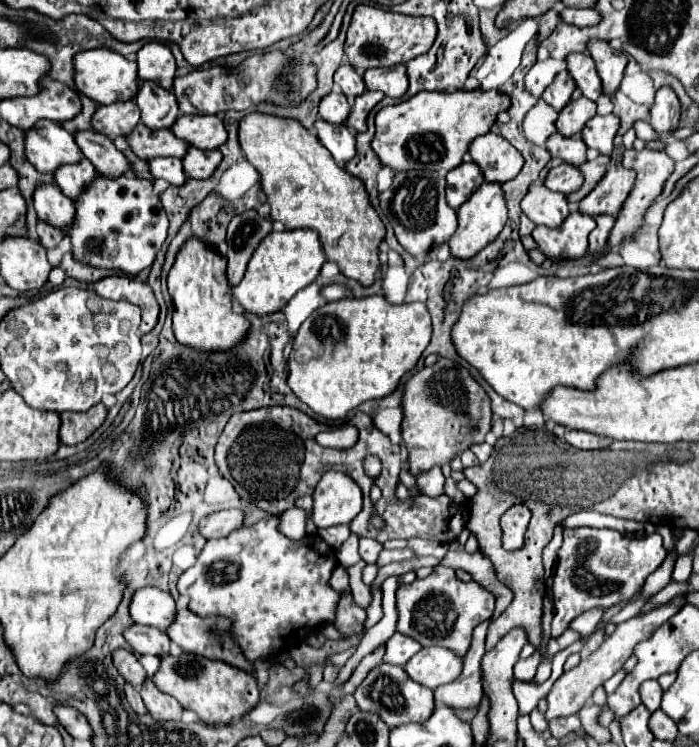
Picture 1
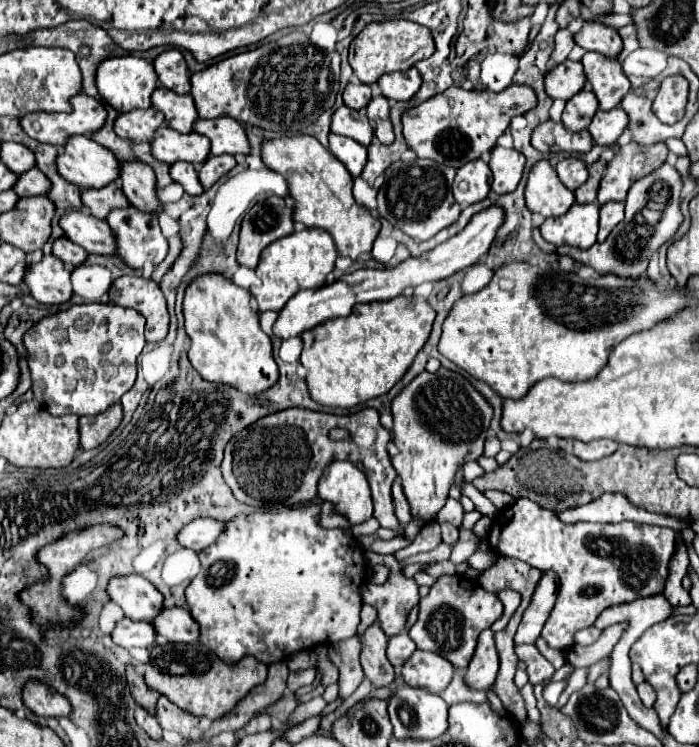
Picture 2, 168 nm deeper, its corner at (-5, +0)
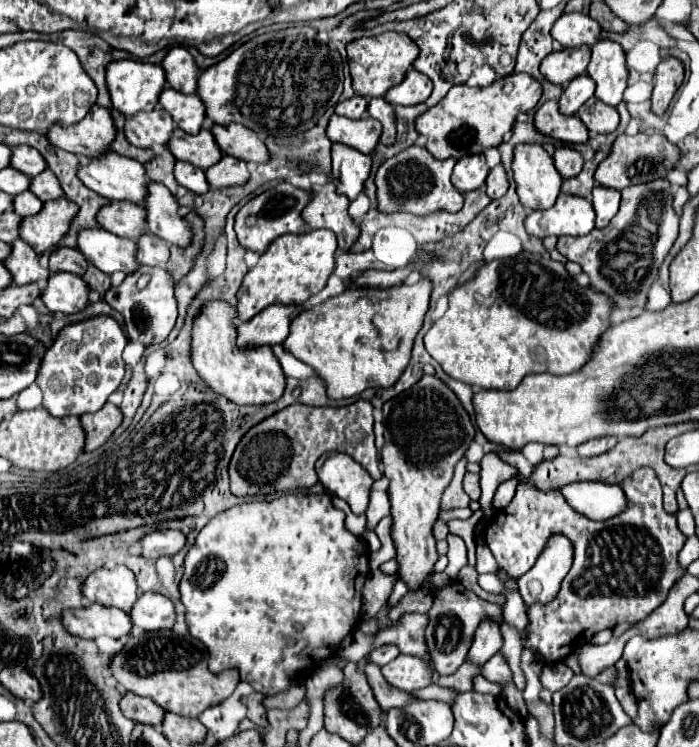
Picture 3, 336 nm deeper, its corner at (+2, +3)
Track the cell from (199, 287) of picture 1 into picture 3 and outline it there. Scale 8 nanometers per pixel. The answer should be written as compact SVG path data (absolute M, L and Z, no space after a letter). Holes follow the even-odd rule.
M210 300L204 304L204 308L200 308L200 314L196 314L192 322L192 366L216 394L222 394L236 404L274 402L284 392L284 372L280 370L280 364L276 362L270 346L238 346L238 330L234 326L234 318L236 310L226 300Z

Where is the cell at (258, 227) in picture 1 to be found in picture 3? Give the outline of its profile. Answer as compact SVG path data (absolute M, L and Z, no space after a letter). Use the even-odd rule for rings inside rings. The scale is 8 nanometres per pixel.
M280 182L278 186L262 192L260 196L252 198L250 202L246 202L240 208L240 212L236 214L236 226L234 226L240 246L246 248L246 250L252 250L252 252L262 254L270 246L270 242L274 238L278 238L282 234L288 234L288 232L302 234L304 232L304 220L300 218L300 212L308 204L308 198L310 198L310 192L308 190L300 190L300 188L292 186L292 184ZM248 216L256 216L258 222L254 226L248 226L248 222L246 222Z

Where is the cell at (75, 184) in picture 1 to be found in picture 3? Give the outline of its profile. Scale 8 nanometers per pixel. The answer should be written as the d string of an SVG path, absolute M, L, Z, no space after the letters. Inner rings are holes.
M108 200L108 204L104 204L98 210L96 222L104 230L108 230L116 236L134 238L134 240L146 230L144 206L126 202L126 200Z

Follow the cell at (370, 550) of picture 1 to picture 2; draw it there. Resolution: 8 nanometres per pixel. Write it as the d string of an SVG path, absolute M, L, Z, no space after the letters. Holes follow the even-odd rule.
M371 551L365 555L369 565L387 565L391 569L391 577L383 585L363 585L363 599L377 609L381 629L387 633L387 637L399 635L405 631L409 611L419 603L419 587L415 581L401 577L399 561L393 555L377 555Z

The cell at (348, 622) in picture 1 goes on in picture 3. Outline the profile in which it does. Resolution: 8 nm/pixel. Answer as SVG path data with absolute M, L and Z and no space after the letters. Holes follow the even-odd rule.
M368 662L366 668L364 668L364 674L366 674L368 684L370 684L372 692L376 694L376 700L378 700L378 704L382 706L382 710L400 708L400 706L406 706L406 704L412 700L412 696L410 696L408 692L400 692L398 688L388 686L388 682L384 680L378 664Z

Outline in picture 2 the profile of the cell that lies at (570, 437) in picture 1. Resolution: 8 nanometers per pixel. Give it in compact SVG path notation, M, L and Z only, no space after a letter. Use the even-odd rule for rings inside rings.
M598 439L591 443L581 443L581 441L573 441L573 453L583 459L583 461L597 461L603 459L611 453L615 453L619 447L619 443L611 441L611 439Z

